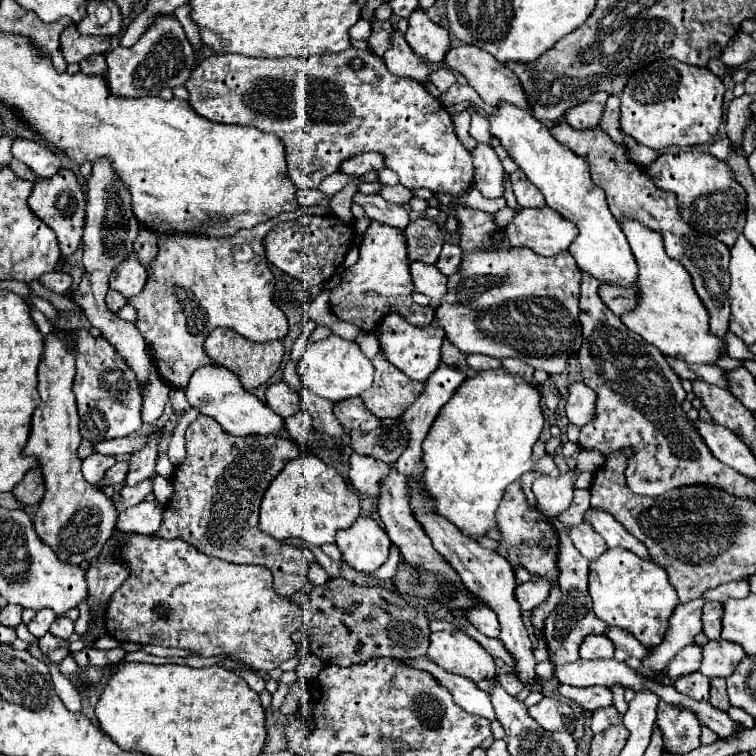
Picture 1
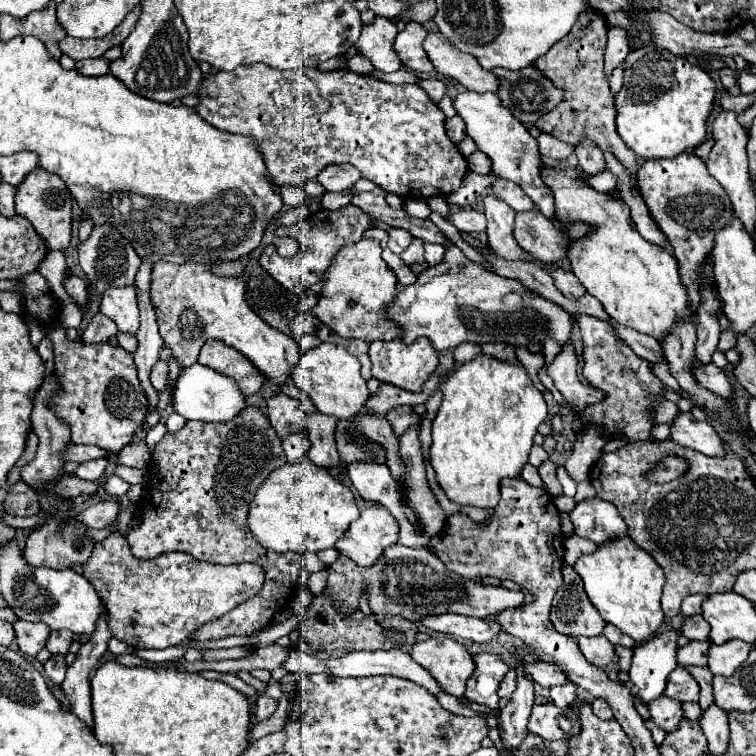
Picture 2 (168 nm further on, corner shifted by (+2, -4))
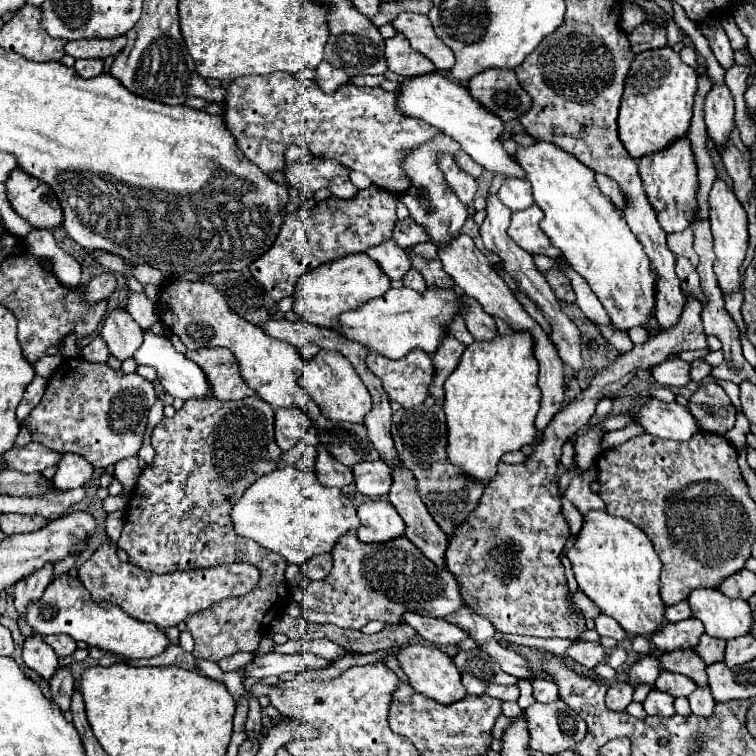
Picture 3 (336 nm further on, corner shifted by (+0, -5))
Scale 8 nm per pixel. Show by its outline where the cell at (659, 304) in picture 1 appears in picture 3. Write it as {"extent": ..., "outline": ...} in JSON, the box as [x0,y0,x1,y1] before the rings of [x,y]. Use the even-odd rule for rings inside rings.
{"extent":[515,142,655,332],"outline":[[[535,142],[533,146],[519,146],[515,154],[519,166],[525,170],[527,180],[533,186],[533,202],[543,210],[543,220],[539,222],[541,230],[551,238],[551,242],[561,250],[567,264],[581,274],[591,290],[597,294],[597,298],[603,302],[603,308],[607,310],[611,318],[611,328],[627,332],[633,326],[645,326],[653,318],[653,306],[655,306],[655,274],[649,270],[649,258],[643,254],[643,246],[631,234],[625,216],[603,198],[603,192],[597,188],[595,172],[587,170],[573,154],[567,154],[559,146],[551,142]]]}

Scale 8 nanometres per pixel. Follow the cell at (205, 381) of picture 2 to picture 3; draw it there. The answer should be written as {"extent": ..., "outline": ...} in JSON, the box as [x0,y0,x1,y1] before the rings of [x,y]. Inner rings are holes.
{"extent":[133,332,211,398],"outline":[[[143,332],[143,344],[137,350],[137,356],[133,356],[137,366],[153,366],[157,372],[159,382],[163,384],[163,388],[173,396],[173,398],[199,398],[199,396],[209,396],[211,394],[211,386],[207,386],[205,374],[199,366],[195,366],[195,362],[187,360],[183,354],[179,354],[173,344],[169,342],[169,338],[161,336],[161,334],[153,334],[153,332]]]}

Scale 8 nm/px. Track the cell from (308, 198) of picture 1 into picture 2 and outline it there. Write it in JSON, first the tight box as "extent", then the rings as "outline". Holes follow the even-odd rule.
{"extent":[281,187,305,207],"outline":[[[283,187],[281,189],[281,197],[283,197],[285,205],[299,207],[305,201],[305,191],[303,191],[303,187]]]}

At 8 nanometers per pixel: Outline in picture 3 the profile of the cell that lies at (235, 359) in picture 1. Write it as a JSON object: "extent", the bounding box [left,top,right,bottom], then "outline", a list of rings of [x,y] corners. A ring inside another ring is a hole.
{"extent":[185,348,255,400],"outline":[[[201,348],[201,350],[187,350],[185,356],[193,360],[205,374],[211,386],[211,394],[217,400],[241,400],[245,396],[255,394],[245,382],[241,380],[239,366],[235,356],[223,348]]]}

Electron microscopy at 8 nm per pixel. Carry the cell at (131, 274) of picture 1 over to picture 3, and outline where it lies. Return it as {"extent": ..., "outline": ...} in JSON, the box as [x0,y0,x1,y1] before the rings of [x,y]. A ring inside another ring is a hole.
{"extent":[101,310,143,362],"outline":[[[115,310],[107,316],[101,336],[109,348],[109,354],[119,362],[125,362],[135,354],[139,342],[143,342],[143,330],[127,314],[127,310]]]}

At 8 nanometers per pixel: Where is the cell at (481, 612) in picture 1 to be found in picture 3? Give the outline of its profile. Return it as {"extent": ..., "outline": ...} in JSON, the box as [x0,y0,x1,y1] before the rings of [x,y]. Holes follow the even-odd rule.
{"extent":[403,612,467,646],"outline":[[[407,612],[407,614],[403,614],[403,622],[409,624],[411,628],[415,628],[415,632],[423,640],[427,640],[435,646],[459,644],[461,640],[467,638],[467,634],[463,634],[463,630],[459,630],[457,626],[451,626],[449,622],[439,620],[439,618],[427,618],[427,616],[421,616],[415,612]]]}

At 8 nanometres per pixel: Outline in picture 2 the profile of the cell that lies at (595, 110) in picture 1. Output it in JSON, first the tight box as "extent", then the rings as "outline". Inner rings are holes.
{"extent":[575,139,605,175],"outline":[[[587,139],[581,141],[577,147],[575,147],[575,155],[579,159],[579,165],[589,173],[589,175],[597,175],[601,171],[605,171],[605,159],[603,159],[603,153],[601,149],[597,147],[597,143],[593,139]]]}

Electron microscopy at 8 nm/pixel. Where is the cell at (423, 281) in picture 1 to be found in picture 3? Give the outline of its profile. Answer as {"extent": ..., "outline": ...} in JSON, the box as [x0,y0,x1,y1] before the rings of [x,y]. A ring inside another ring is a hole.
{"extent":[367,240,413,280],"outline":[[[387,240],[379,246],[373,246],[371,250],[367,250],[367,256],[371,256],[391,280],[401,280],[403,274],[413,266],[409,254],[399,248],[395,240]]]}

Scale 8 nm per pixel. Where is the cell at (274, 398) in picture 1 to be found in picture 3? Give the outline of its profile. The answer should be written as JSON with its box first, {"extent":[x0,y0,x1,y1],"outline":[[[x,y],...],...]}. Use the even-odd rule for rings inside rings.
{"extent":[275,408,309,450],"outline":[[[279,408],[275,410],[275,442],[281,450],[295,446],[305,430],[309,428],[309,418],[299,408]]]}

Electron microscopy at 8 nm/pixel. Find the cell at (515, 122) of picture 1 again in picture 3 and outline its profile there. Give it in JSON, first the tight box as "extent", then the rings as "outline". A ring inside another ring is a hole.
{"extent":[395,72,525,178],"outline":[[[441,72],[405,78],[401,82],[395,108],[403,116],[419,118],[441,130],[443,134],[451,136],[455,142],[459,142],[465,154],[469,154],[477,164],[491,170],[493,174],[505,174],[507,178],[525,178],[521,166],[503,150],[503,144],[499,142],[499,136],[503,132],[503,120],[495,118],[495,114],[487,114],[487,110],[483,110],[481,106],[475,106],[475,102],[471,102],[471,94],[467,94],[467,88],[445,78]]]}

